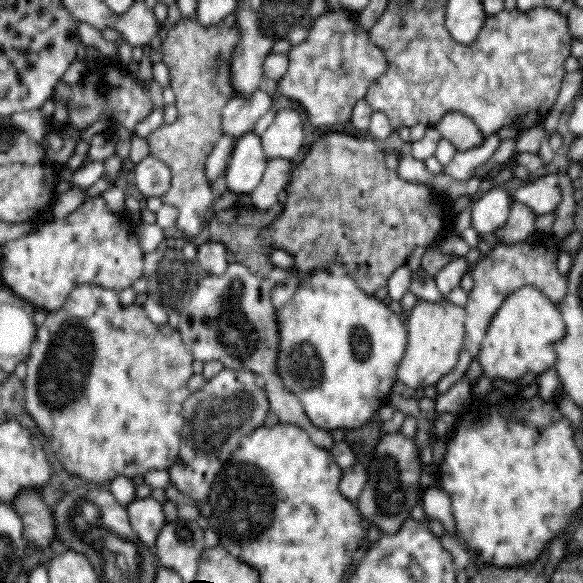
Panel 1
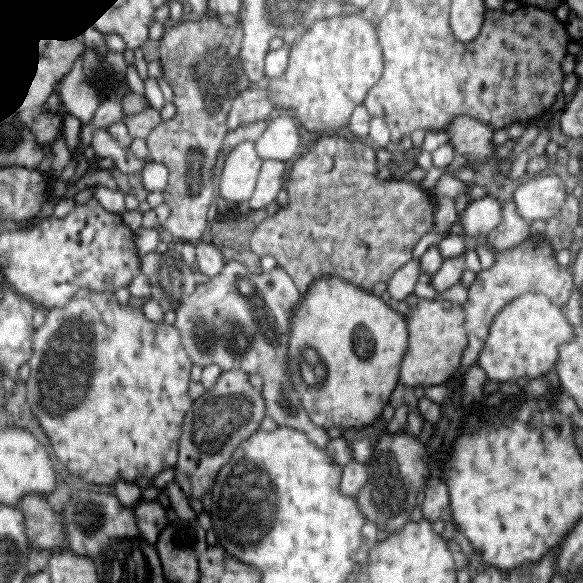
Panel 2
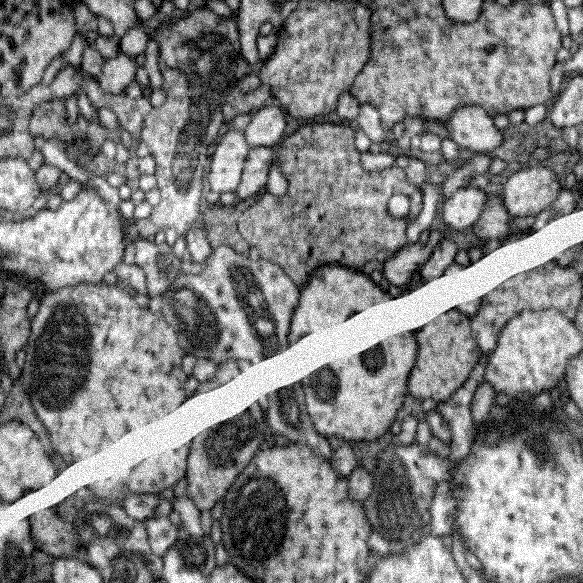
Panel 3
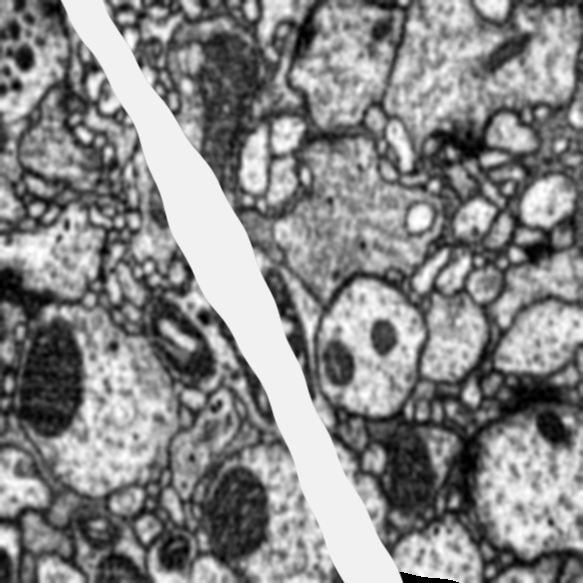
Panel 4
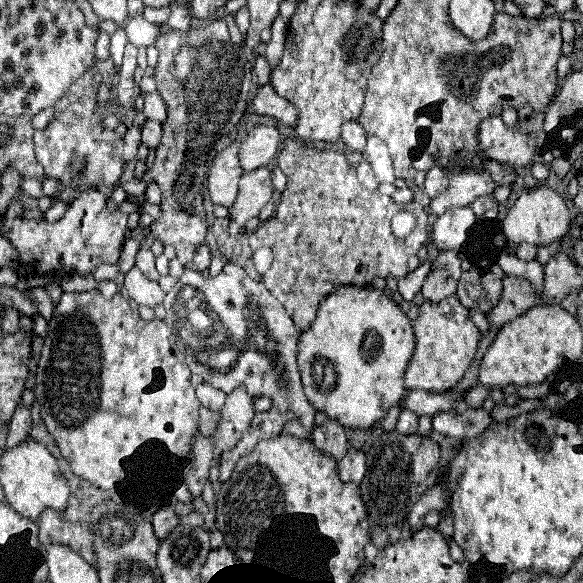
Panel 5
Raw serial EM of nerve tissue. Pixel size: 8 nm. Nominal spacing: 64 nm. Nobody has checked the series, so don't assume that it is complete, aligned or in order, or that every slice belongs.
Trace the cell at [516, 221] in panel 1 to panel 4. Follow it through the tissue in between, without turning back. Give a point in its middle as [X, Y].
[500, 235]

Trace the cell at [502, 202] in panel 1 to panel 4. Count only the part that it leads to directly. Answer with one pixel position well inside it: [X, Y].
[471, 222]

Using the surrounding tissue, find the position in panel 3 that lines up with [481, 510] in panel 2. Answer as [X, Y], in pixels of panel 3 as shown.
[491, 529]

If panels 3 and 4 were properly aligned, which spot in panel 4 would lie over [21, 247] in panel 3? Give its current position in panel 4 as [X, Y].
[7, 263]

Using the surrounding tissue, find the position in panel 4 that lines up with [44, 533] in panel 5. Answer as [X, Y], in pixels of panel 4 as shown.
[31, 540]

